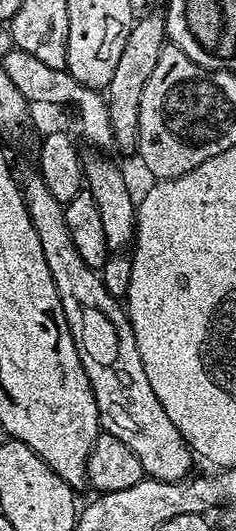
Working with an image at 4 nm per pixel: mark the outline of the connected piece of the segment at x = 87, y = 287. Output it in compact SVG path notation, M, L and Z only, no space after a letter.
M32 172L25 182L23 179L22 189L34 232L38 232L38 240L42 244L42 256L46 256L50 276L54 276L58 300L62 300L66 324L70 324L82 368L98 404L101 431L118 436L118 440L122 440L122 444L138 456L147 477L158 482L185 481L193 473L193 451L182 432L174 428L174 420L166 416L166 408L162 408L158 396L154 396L150 380L146 380L146 368L142 368L142 356L134 340L134 328L128 319L127 309L121 299L106 292L106 284L99 273L90 269L78 248L74 248L70 228L66 228L64 203L54 200L42 176Z

